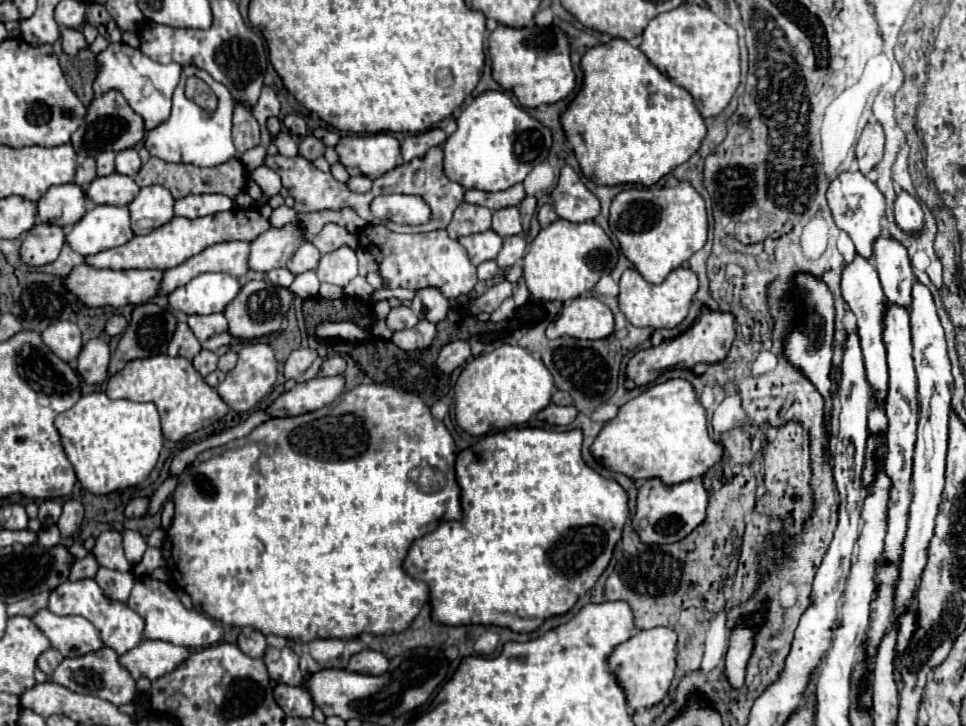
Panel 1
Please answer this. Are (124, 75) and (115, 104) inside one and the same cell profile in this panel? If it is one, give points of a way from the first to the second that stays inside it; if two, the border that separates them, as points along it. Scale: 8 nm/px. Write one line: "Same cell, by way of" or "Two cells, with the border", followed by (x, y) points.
Two cells, with the border (95, 97), (100, 97), (110, 90), (121, 92), (130, 108), (144, 119), (144, 126), (147, 131)

